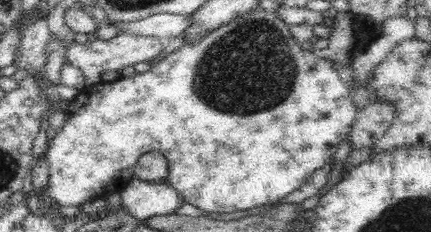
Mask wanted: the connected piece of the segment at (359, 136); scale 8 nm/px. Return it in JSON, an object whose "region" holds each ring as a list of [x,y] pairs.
{"region":[[[374,99],[357,112],[350,130],[352,148],[368,148],[383,137],[396,119],[395,104]]]}

